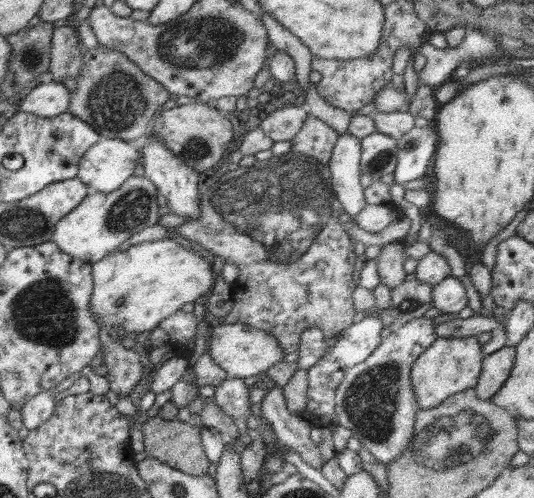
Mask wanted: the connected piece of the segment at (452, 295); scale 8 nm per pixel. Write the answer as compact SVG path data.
M444 277L433 285L431 307L438 308L443 313L458 315L467 306L466 289L456 277Z

